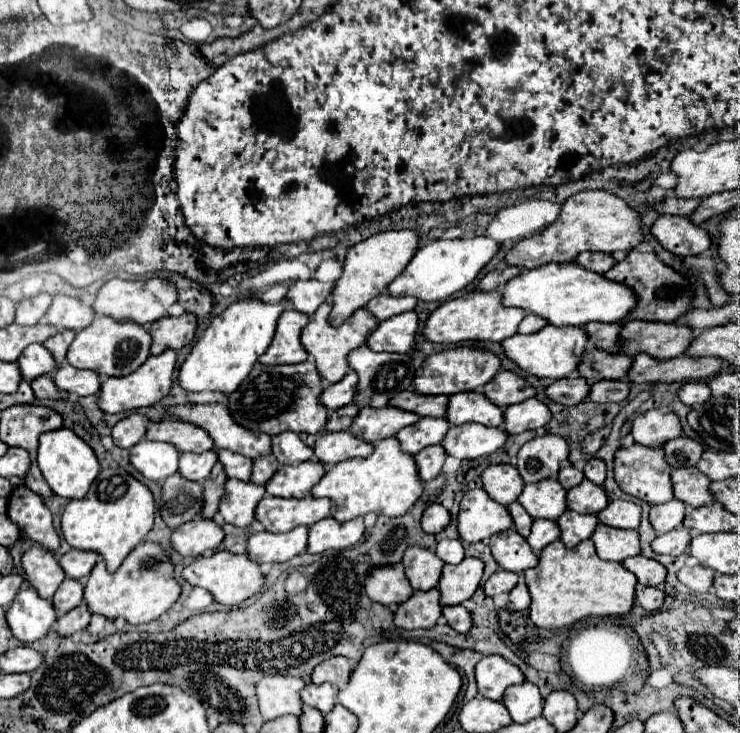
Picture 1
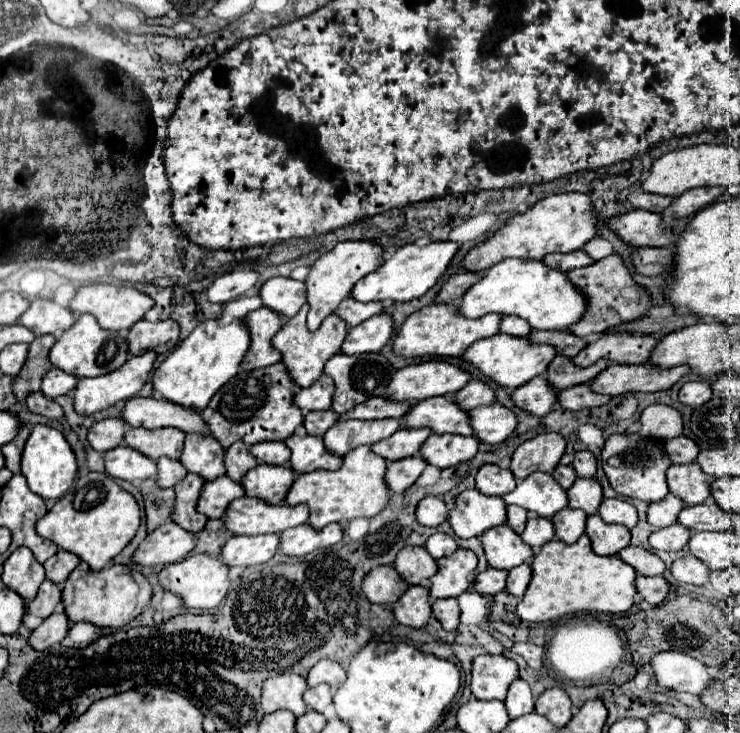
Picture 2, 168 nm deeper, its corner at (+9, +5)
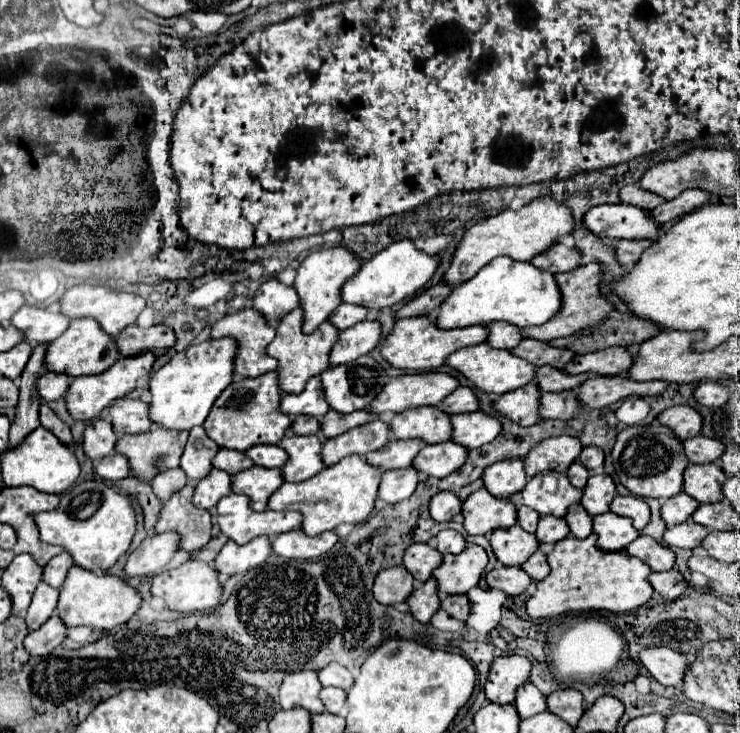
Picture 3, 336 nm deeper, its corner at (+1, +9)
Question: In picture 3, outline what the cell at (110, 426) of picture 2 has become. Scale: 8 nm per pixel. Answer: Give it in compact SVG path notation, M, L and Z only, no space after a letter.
M93 420L87 426L85 440L83 440L83 452L93 462L99 462L105 456L113 454L115 444L117 444L117 436L115 436L115 432L113 432L113 428L111 428L109 422L105 422L105 420Z

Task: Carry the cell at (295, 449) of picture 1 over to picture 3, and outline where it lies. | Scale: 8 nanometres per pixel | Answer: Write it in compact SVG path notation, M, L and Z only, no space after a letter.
M251 446L245 454L263 468L281 468L287 462L287 454L279 446Z

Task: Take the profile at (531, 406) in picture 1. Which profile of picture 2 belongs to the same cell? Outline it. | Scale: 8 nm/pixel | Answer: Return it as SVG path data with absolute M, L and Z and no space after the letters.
M499 402L471 410L471 422L475 424L475 436L487 444L503 442L517 428L517 414Z

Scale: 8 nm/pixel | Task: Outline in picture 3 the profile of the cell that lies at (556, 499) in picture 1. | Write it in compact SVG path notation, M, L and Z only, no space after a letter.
M552 472L557 479L556 492L545 492L541 488L541 482L543 482L543 476L533 476L527 486L511 496L511 502L519 508L519 506L529 506L533 510L537 510L541 516L565 516L567 514L567 508L577 504L583 496L583 490L575 488L566 473Z

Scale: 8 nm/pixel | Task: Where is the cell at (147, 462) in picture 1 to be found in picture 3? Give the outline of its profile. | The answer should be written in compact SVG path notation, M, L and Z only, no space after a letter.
M111 454L107 458L103 458L97 466L95 466L95 474L103 480L121 480L121 478L127 478L129 476L129 468L127 468L127 460Z

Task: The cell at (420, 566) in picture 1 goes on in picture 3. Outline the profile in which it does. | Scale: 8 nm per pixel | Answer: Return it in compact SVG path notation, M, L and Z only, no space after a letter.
M411 544L405 550L403 566L413 574L417 582L427 582L437 566L443 564L443 554L429 544Z

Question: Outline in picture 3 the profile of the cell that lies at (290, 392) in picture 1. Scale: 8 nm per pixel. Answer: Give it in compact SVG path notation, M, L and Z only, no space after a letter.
M267 372L257 378L235 376L229 388L215 400L203 428L219 448L245 452L255 444L277 444L291 426L291 418L279 412L279 400L277 372Z

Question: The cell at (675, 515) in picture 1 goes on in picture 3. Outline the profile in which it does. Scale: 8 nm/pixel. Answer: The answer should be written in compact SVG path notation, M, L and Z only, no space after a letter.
M679 492L677 496L665 500L665 504L661 506L661 516L663 516L663 520L665 520L667 526L675 526L675 524L681 524L687 518L691 518L691 514L697 508L699 508L699 502L695 502L685 492Z

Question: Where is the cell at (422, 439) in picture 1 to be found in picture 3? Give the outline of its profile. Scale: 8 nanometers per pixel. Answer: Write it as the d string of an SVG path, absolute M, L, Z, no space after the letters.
M395 440L395 444L385 444L379 452L369 452L365 460L381 470L399 470L411 466L411 456L415 456L421 446L419 440Z

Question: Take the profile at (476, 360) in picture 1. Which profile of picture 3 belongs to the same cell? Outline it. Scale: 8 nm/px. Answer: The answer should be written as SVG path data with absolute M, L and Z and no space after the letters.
M443 372L405 374L391 378L383 390L371 400L369 412L405 412L419 406L439 406L439 402L457 388L457 380Z

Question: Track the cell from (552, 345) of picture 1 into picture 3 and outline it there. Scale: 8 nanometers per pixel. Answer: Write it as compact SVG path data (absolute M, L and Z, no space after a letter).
M483 342L471 348L461 348L459 352L453 352L447 360L445 366L457 370L463 374L475 390L481 390L485 394L505 394L515 388L525 386L527 382L533 382L531 376L535 376L535 366L527 364L527 360L519 360L517 356L511 356L509 352L499 352L495 348L487 348Z

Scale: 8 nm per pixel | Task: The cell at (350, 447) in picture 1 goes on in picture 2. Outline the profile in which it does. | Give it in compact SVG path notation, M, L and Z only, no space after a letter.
M291 436L285 440L289 444L293 456L291 456L291 468L299 474L303 472L313 472L319 468L327 470L337 470L341 466L341 456L325 450L325 444L319 436Z

